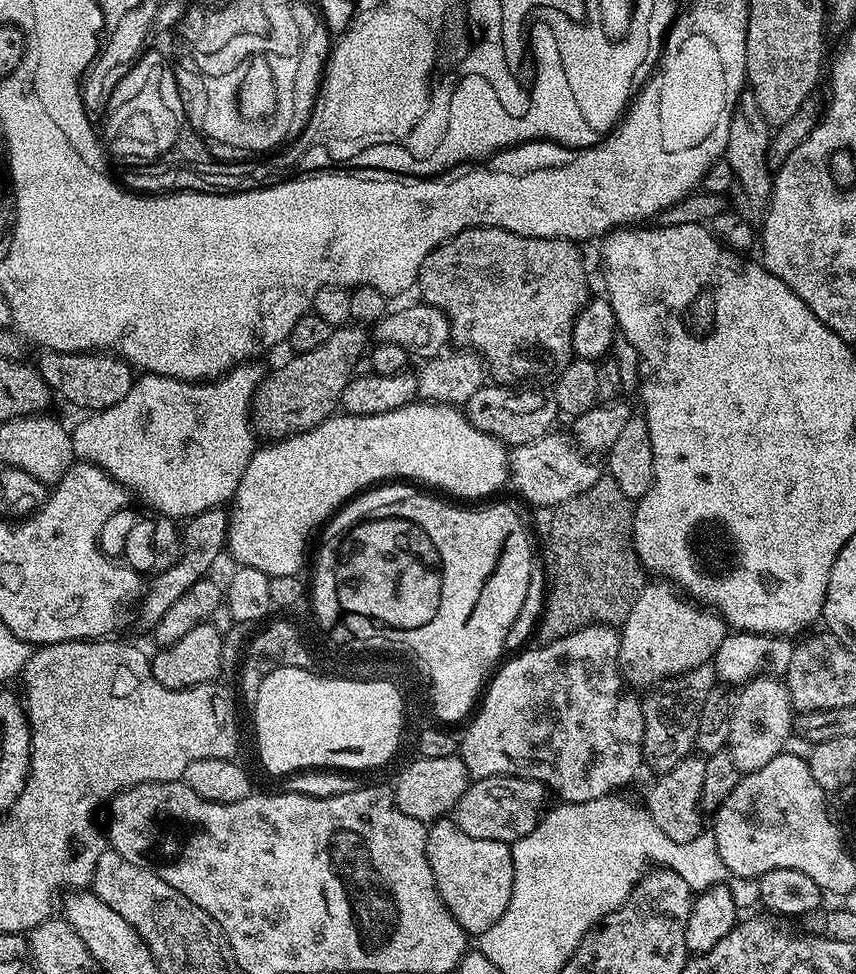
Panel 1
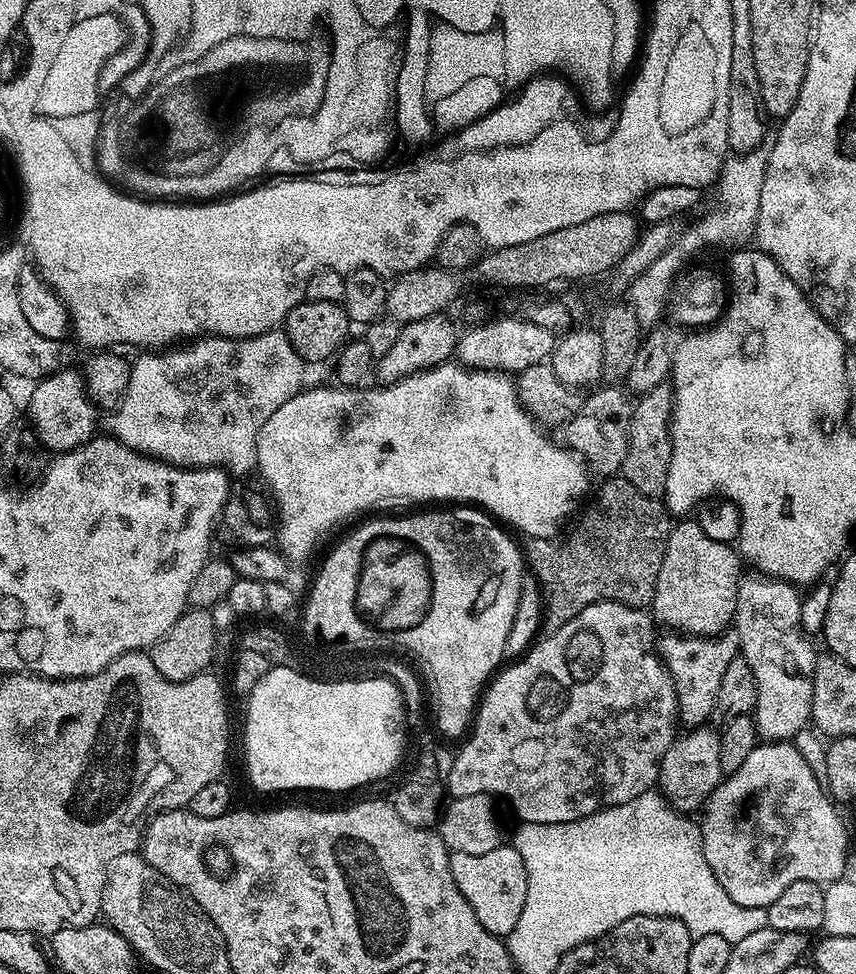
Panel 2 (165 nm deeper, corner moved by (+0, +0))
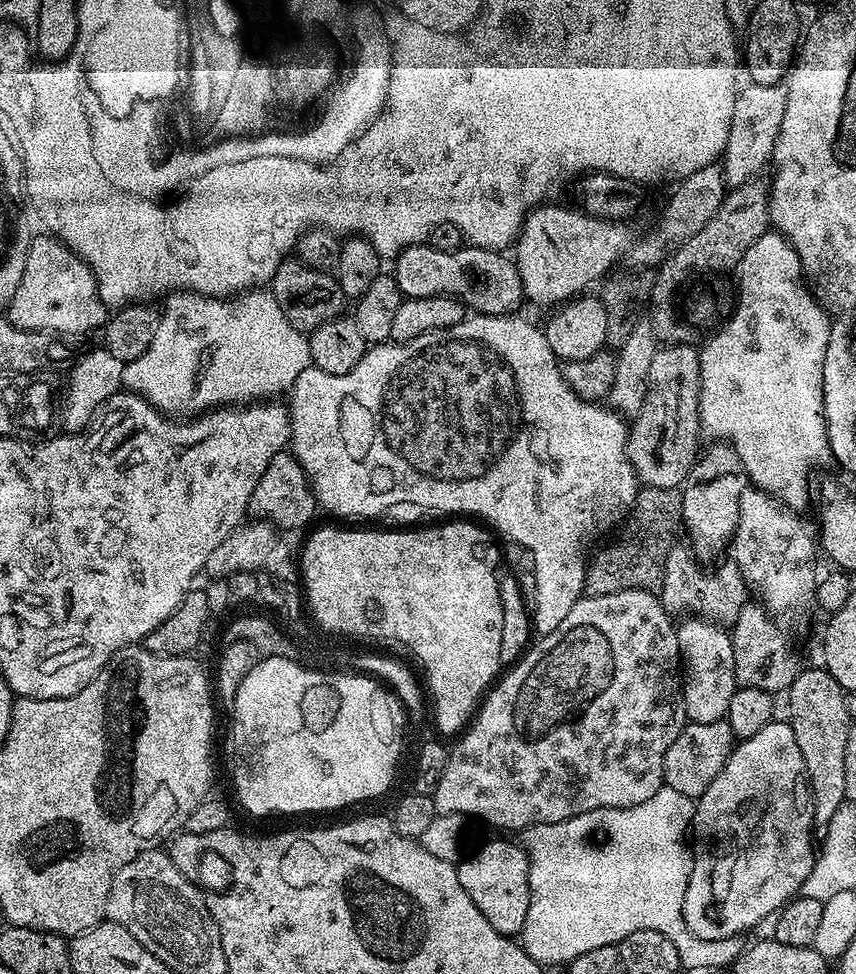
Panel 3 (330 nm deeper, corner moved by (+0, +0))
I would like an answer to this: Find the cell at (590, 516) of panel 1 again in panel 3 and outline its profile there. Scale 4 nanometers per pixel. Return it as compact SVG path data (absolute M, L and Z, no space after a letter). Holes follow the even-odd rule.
M641 487L635 506L621 527L620 540L604 547L585 569L585 593L589 596L620 593L626 589L642 589L659 593L665 578L666 555L676 543L674 531L683 521L683 491L672 487Z

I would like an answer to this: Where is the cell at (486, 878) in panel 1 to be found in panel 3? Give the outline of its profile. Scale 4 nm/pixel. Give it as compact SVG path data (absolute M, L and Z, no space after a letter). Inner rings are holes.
M488 840L473 856L465 855L456 864L458 882L462 882L462 890L470 894L474 906L486 914L486 922L494 926L494 930L501 932L503 936L519 937L520 931L526 922L526 910L530 910L530 878L528 877L528 853L519 843L511 844L508 840Z

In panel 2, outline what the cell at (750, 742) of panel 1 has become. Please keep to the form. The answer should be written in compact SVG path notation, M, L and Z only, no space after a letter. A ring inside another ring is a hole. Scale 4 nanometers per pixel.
M763 574L741 575L740 585L738 586L738 602L736 603L736 619L734 627L738 634L738 642L740 643L740 655L750 666L750 670L754 674L754 682L758 690L758 698L756 699L756 707L754 709L754 719L756 722L756 735L764 742L791 742L798 734L798 730L809 727L812 718L812 672L816 669L817 649L812 649L813 641L800 628L800 601L802 599L797 585L787 584L774 576L766 576Z

